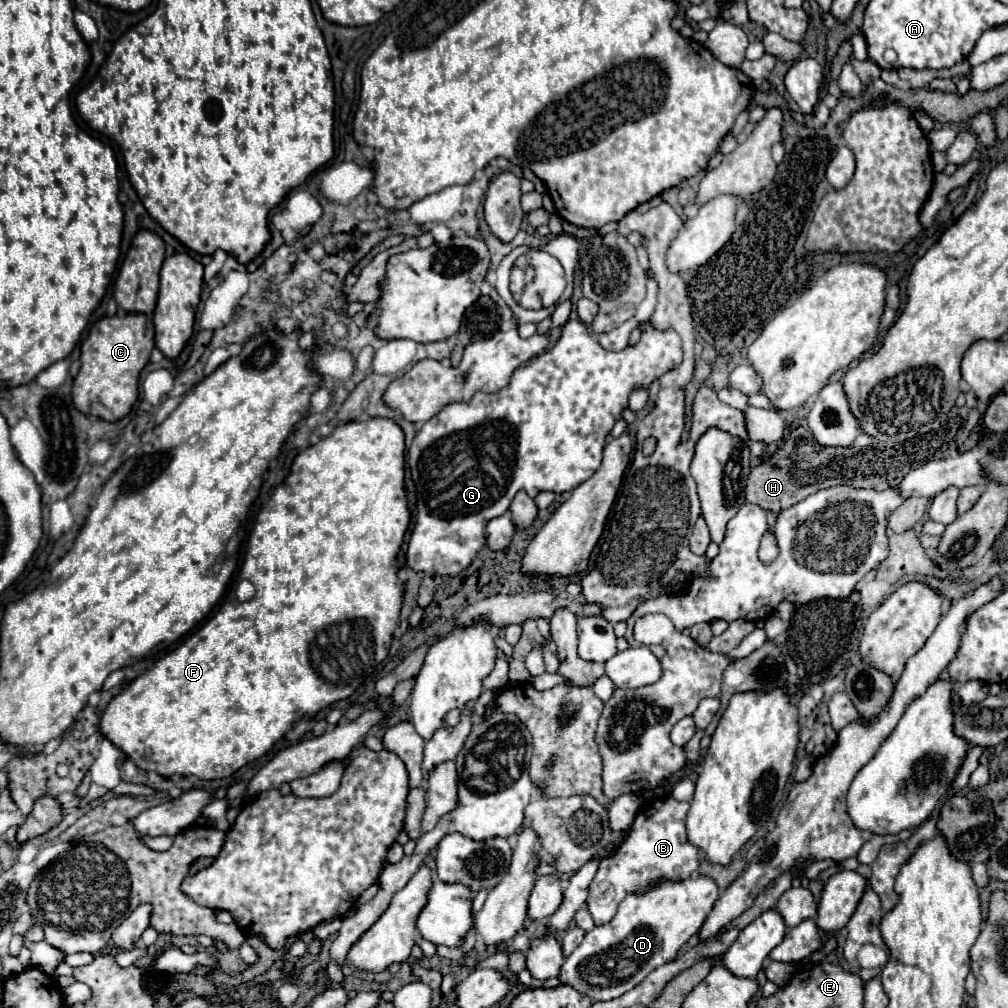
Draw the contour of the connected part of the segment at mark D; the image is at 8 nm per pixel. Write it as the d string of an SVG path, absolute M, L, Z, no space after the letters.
M709 877L663 881L645 895L627 895L615 917L589 931L583 943L565 959L559 981L573 985L591 1001L611 1001L639 985L653 969L673 961L679 949L701 929L719 889Z

